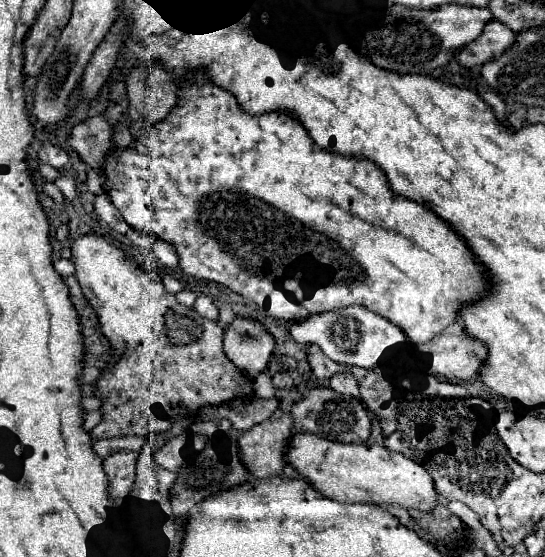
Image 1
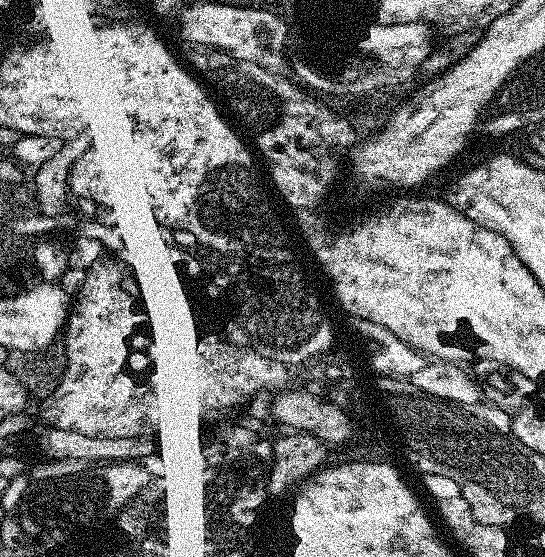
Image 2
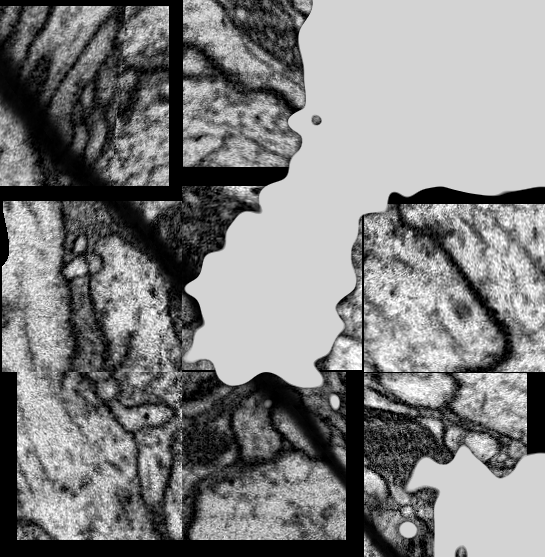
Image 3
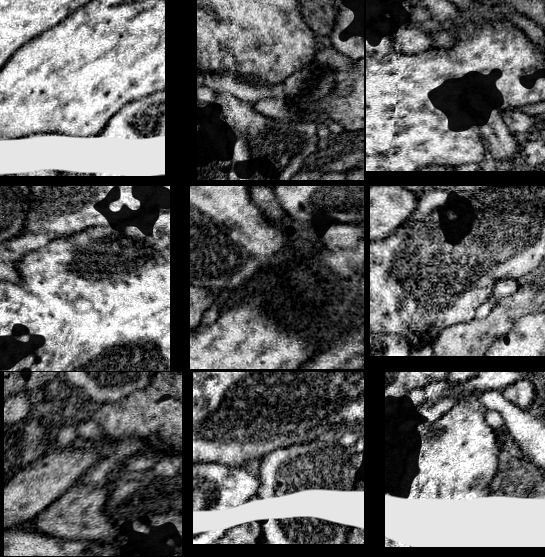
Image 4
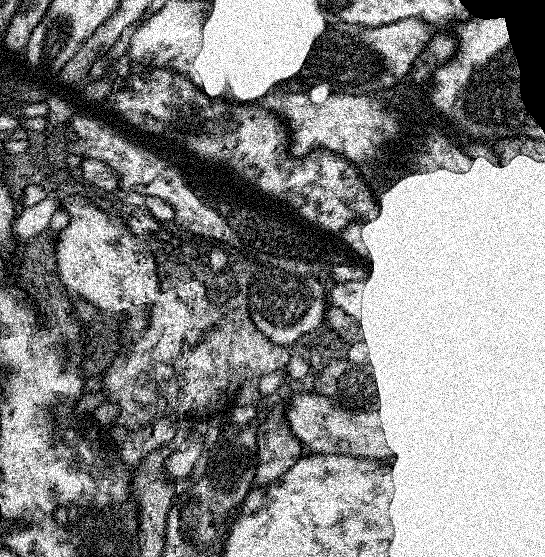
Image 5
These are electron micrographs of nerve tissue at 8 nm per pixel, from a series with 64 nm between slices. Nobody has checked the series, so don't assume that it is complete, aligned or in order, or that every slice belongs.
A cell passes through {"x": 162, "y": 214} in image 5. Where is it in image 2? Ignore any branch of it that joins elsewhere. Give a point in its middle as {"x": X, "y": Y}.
{"x": 182, "y": 237}

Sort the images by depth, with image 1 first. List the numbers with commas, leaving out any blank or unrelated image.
1, 3, 5, 4, 2

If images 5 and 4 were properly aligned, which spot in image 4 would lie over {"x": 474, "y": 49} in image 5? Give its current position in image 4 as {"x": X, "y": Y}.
{"x": 225, "y": 204}

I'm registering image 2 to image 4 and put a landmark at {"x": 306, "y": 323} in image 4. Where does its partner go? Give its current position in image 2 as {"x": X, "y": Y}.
{"x": 427, "y": 165}

